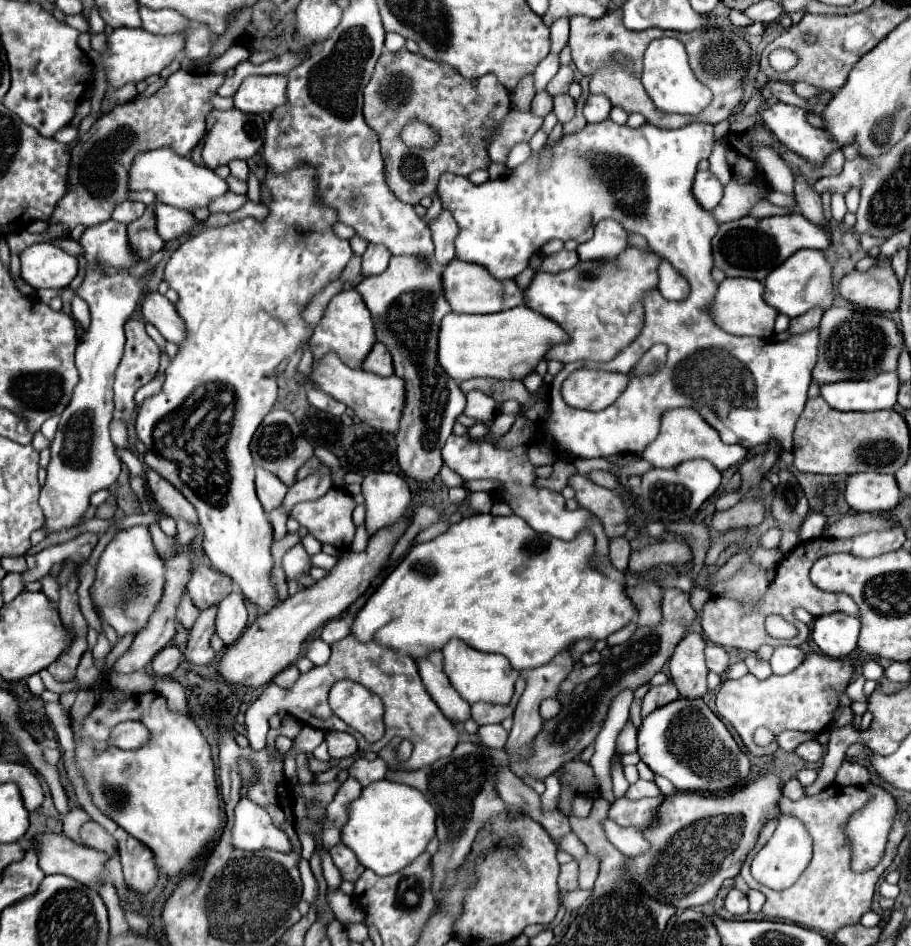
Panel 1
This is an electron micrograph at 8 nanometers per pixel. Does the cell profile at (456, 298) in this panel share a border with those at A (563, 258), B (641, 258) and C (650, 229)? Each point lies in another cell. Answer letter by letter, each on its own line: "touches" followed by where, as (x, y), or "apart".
A: apart
B: touches (524, 296)
C: touches (486, 267)

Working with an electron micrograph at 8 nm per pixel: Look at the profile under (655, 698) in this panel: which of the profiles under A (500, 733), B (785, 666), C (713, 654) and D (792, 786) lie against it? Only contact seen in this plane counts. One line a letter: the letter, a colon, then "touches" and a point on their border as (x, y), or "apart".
A: apart
B: apart
C: apart
D: apart

